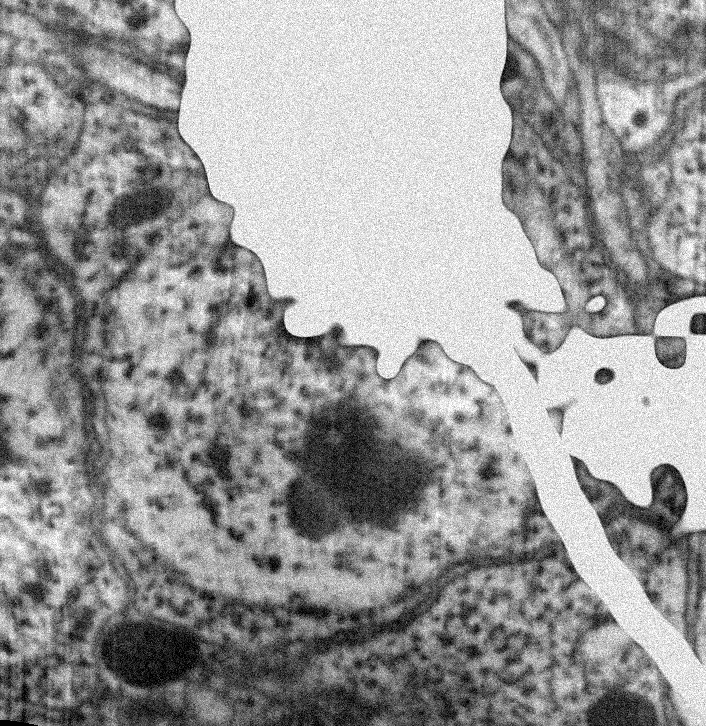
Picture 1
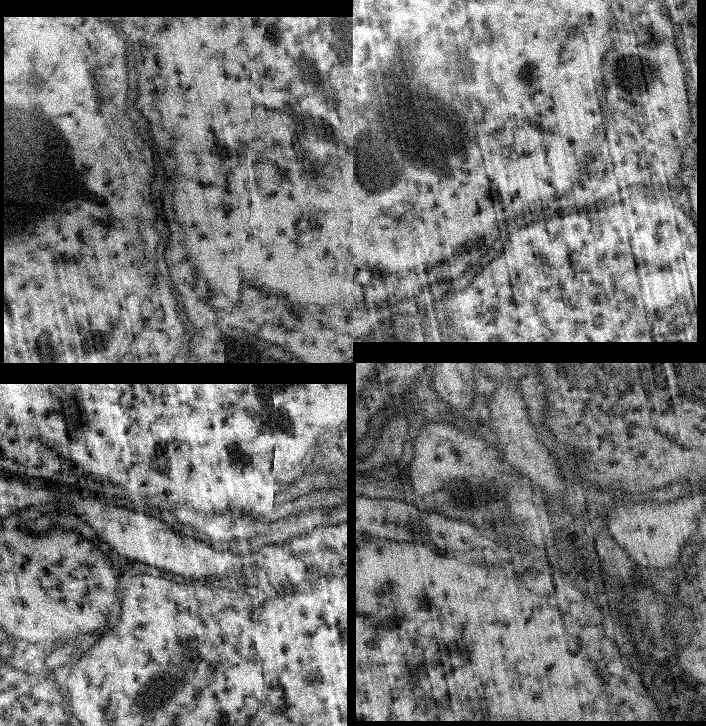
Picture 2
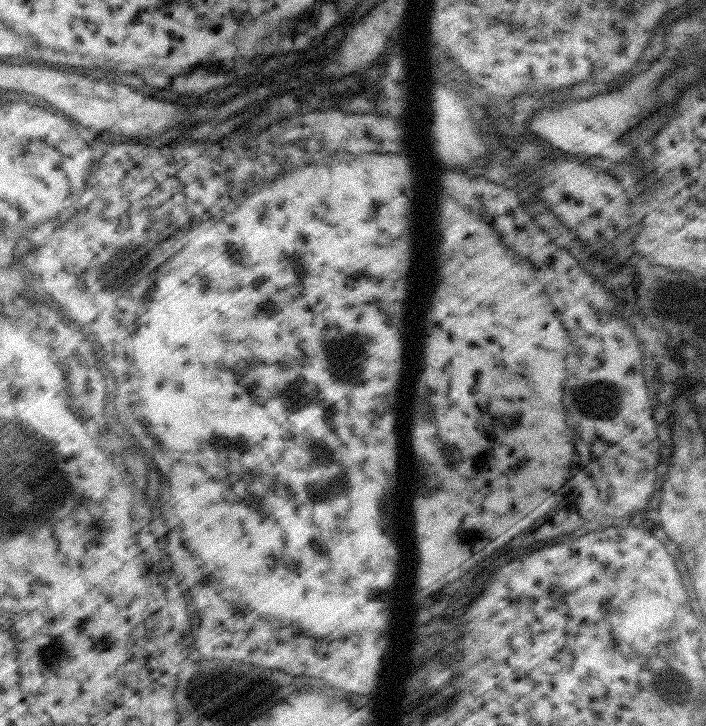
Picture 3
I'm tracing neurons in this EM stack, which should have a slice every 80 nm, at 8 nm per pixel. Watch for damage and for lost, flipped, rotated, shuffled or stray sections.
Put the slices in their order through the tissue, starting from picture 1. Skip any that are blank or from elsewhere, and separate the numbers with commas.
1, 2, 3

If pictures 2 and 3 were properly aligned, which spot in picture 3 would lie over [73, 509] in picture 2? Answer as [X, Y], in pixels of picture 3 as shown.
[33, 85]

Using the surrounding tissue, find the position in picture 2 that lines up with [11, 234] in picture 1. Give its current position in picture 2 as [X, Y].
[50, 713]

